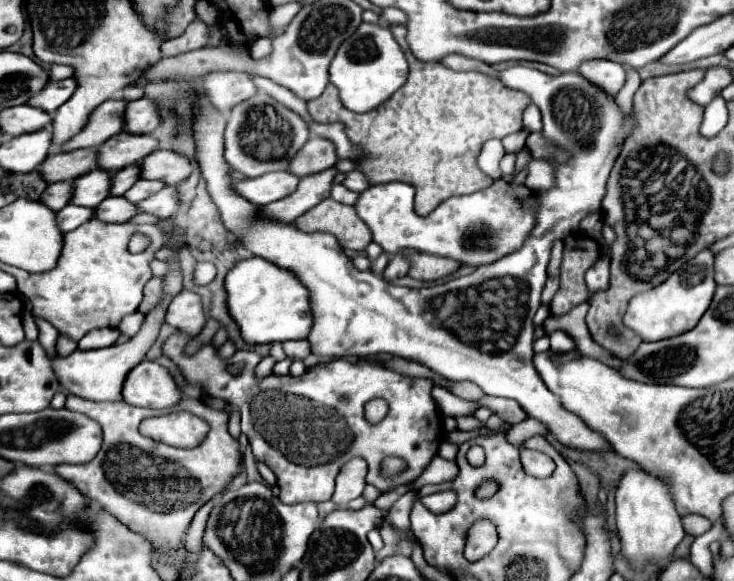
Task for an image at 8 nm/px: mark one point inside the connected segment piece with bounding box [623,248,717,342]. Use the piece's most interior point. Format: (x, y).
(675, 307)

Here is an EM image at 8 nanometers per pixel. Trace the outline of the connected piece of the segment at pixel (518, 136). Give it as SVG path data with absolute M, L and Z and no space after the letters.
M521 130L521 132L505 136L501 142L507 152L519 152L525 146L525 138L527 138L527 130Z

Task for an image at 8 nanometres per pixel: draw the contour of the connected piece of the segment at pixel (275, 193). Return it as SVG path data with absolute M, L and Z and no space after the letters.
M271 172L259 178L247 178L235 182L235 190L243 194L243 198L253 200L253 204L265 206L293 194L297 190L297 182L299 178L291 172Z

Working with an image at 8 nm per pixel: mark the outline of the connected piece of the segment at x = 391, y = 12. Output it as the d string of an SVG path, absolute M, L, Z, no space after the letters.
M385 8L383 14L381 14L381 20L385 24L407 24L407 16L401 10L395 10L395 8Z

